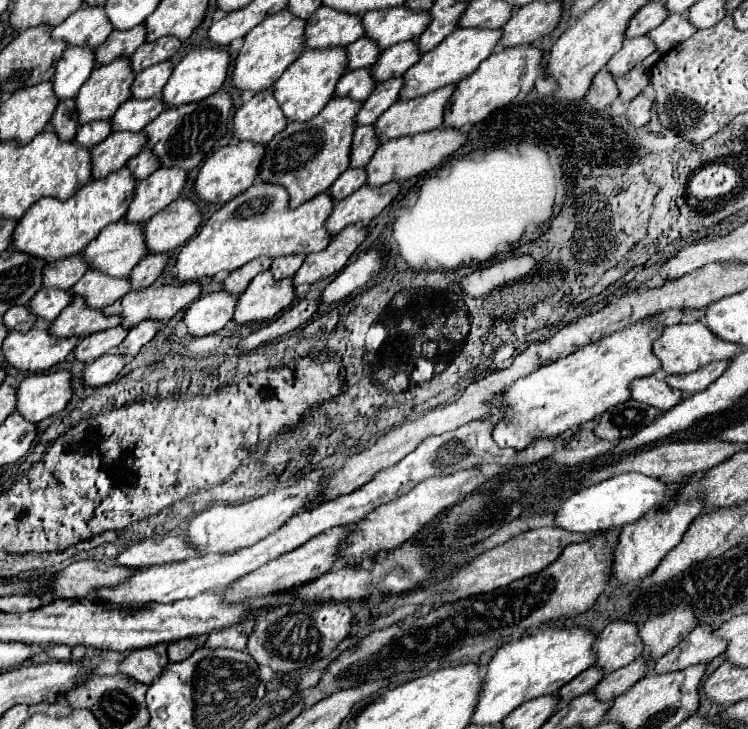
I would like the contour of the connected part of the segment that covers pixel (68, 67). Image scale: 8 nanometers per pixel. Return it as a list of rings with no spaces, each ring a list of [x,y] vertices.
[[[68,46],[56,66],[54,92],[60,100],[74,98],[90,72],[96,68],[96,50],[88,46]]]

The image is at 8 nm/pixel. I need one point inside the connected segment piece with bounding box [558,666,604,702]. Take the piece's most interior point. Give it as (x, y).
(589, 678)

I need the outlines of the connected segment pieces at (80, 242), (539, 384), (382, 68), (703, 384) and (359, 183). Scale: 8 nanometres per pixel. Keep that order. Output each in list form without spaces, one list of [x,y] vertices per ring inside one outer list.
[[[124,166],[124,168],[108,174],[106,178],[88,182],[84,188],[80,188],[68,200],[58,200],[52,196],[40,198],[36,204],[30,206],[30,210],[24,214],[24,218],[20,218],[20,222],[14,230],[12,246],[20,252],[44,258],[48,262],[80,254],[80,250],[84,250],[100,234],[100,230],[104,226],[108,226],[124,216],[130,202],[134,200],[136,184],[138,184],[138,180]]]
[[[658,316],[646,318],[608,338],[602,338],[594,344],[588,344],[588,346],[576,350],[576,354],[560,358],[548,366],[542,366],[540,370],[528,374],[526,378],[516,380],[506,392],[502,392],[496,400],[490,402],[496,408],[496,416],[490,414],[490,418],[496,420],[491,431],[493,441],[500,448],[514,448],[520,452],[520,450],[526,450],[538,438],[558,438],[560,434],[570,432],[572,428],[576,428],[588,420],[594,420],[608,408],[616,406],[620,402],[626,402],[630,398],[628,386],[634,378],[642,378],[642,376],[648,376],[648,374],[654,374],[660,370],[660,360],[652,354],[652,342],[662,334],[662,330],[664,330],[664,324]]]
[[[414,38],[386,48],[382,52],[382,58],[372,66],[376,82],[382,82],[384,78],[396,78],[396,74],[404,74],[410,66],[414,66],[422,58],[422,52],[416,42],[418,40]]]
[[[718,360],[718,362],[710,362],[702,368],[698,368],[696,372],[692,374],[682,374],[682,376],[666,376],[666,382],[672,386],[672,388],[678,388],[682,392],[702,392],[706,390],[712,382],[716,382],[724,370],[730,366],[732,360]]]
[[[348,168],[332,186],[330,186],[330,194],[334,200],[346,198],[348,194],[356,192],[358,188],[362,188],[366,184],[368,176],[366,176],[366,168]]]

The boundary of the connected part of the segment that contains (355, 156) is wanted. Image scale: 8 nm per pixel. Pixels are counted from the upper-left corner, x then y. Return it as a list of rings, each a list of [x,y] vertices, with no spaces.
[[[374,124],[370,126],[358,126],[354,134],[354,144],[352,144],[352,158],[350,166],[366,166],[372,160],[372,154],[380,146],[380,140],[376,136]]]

